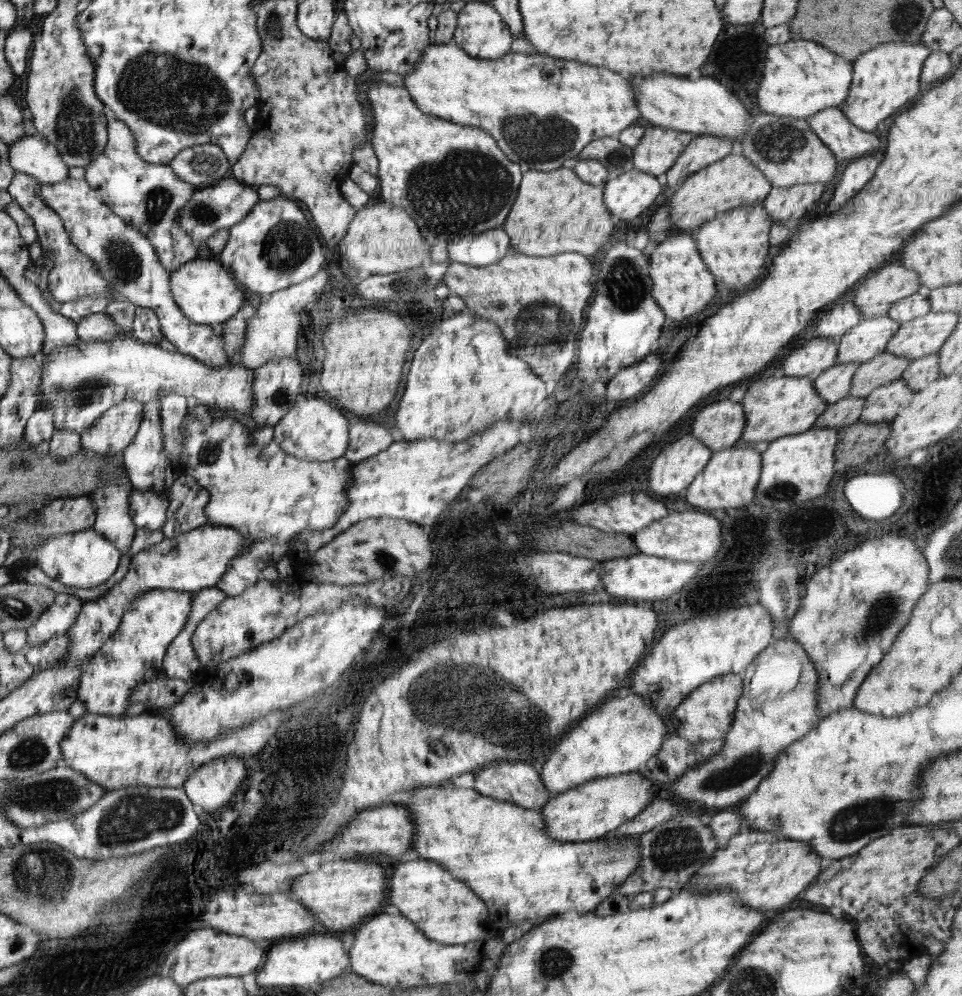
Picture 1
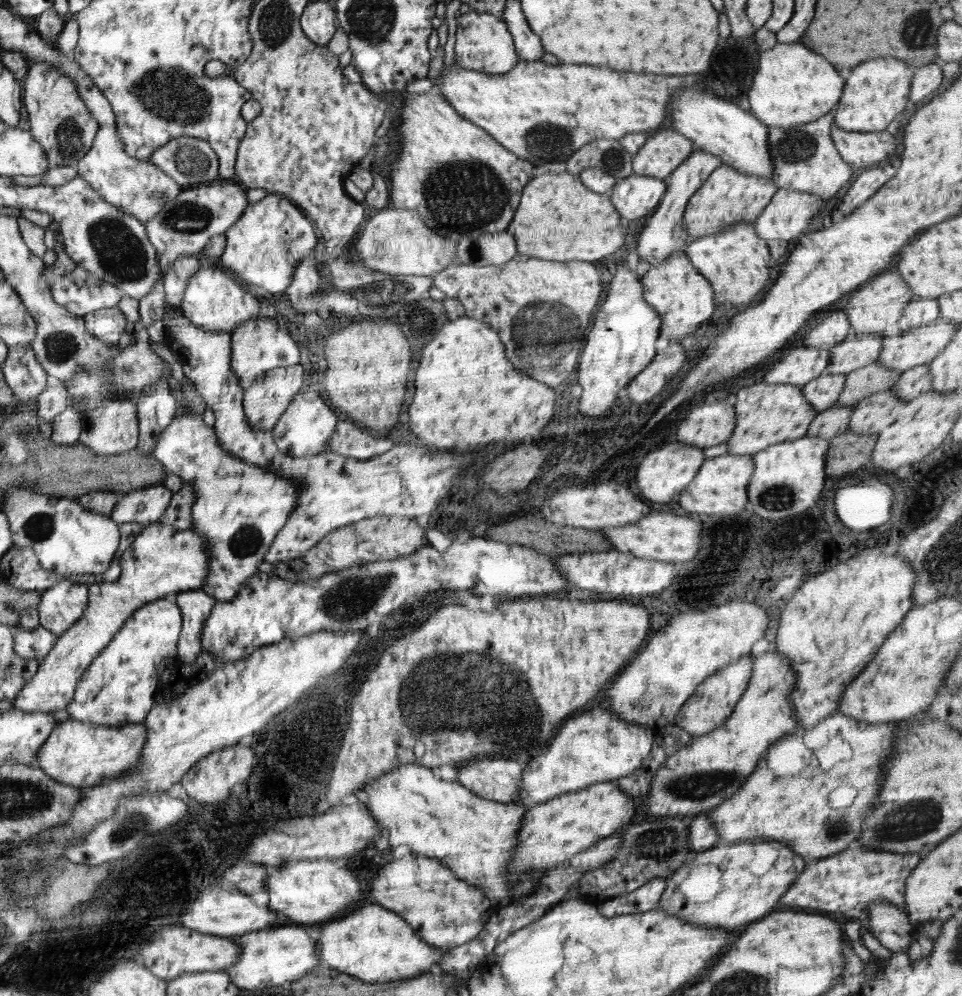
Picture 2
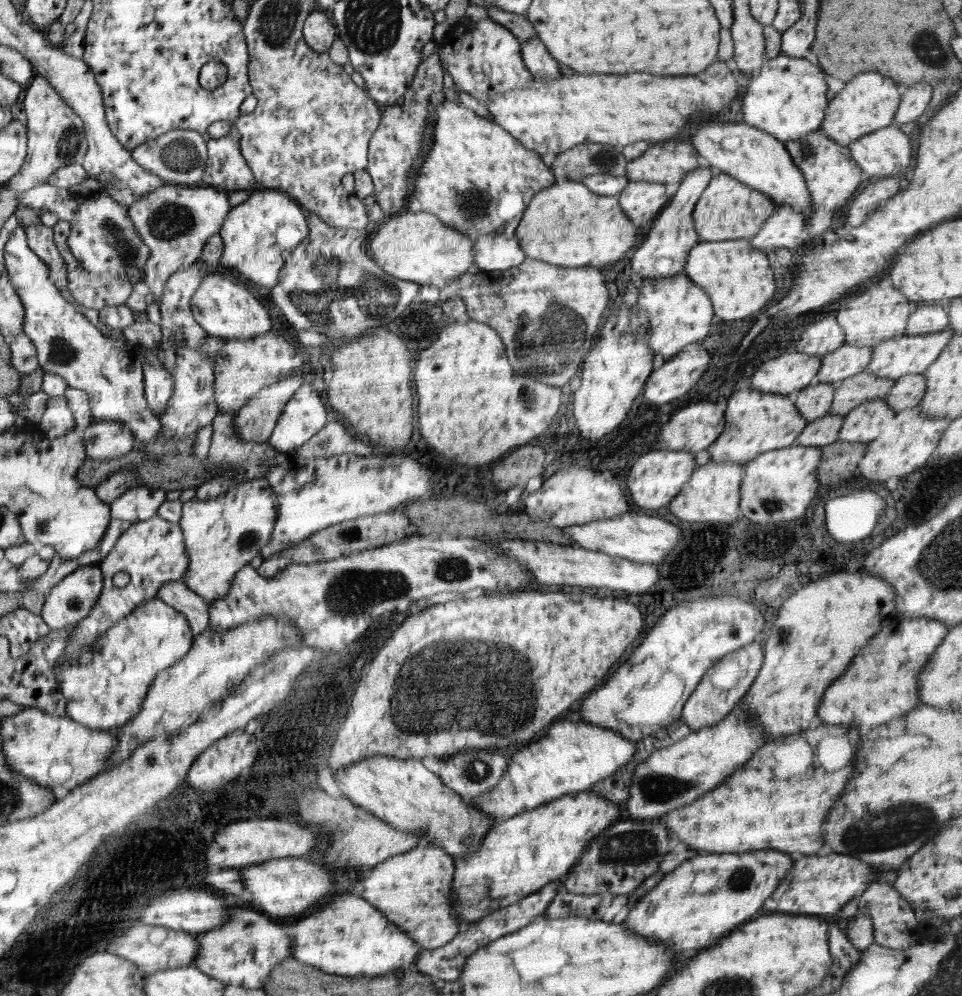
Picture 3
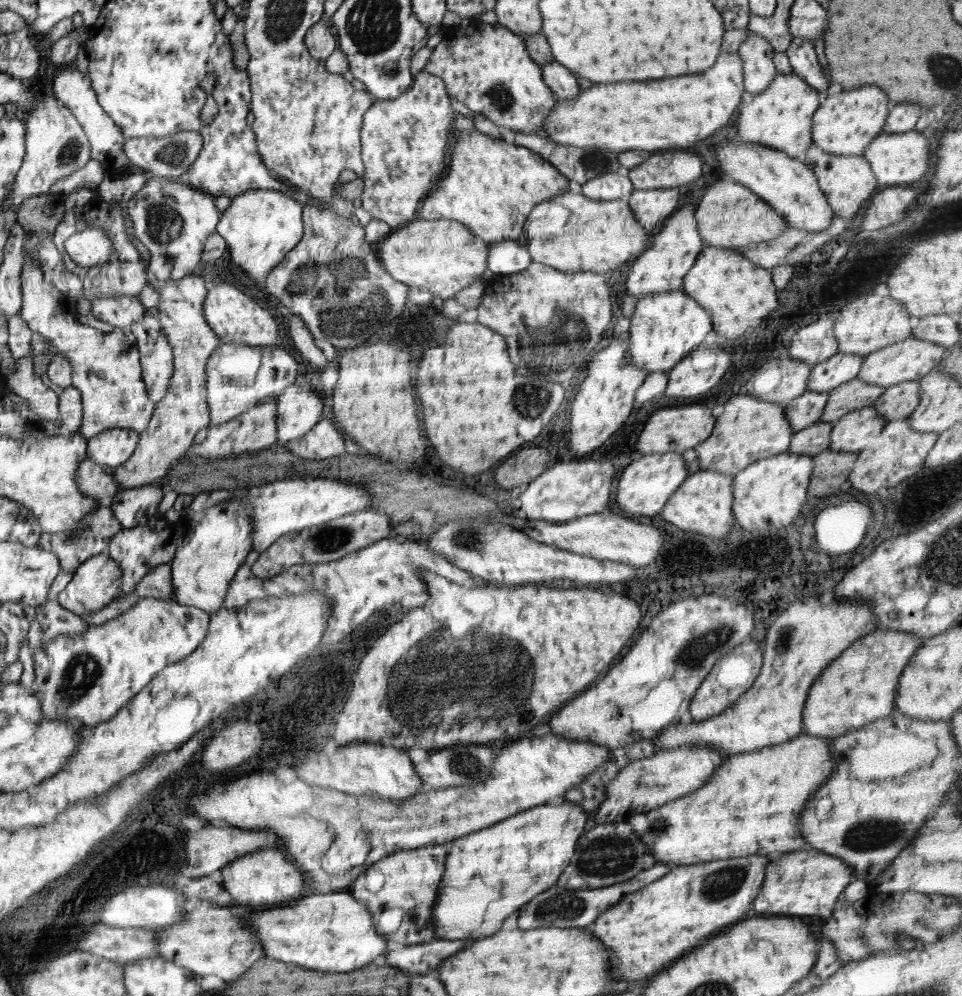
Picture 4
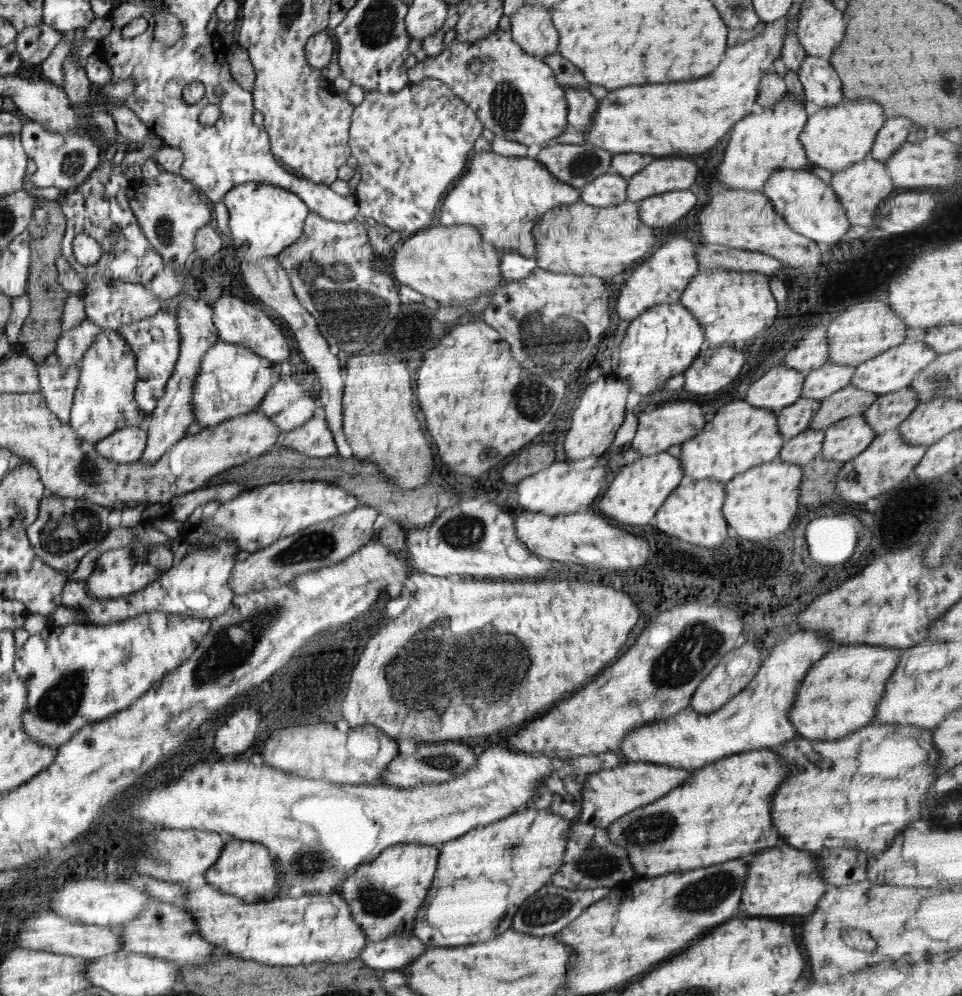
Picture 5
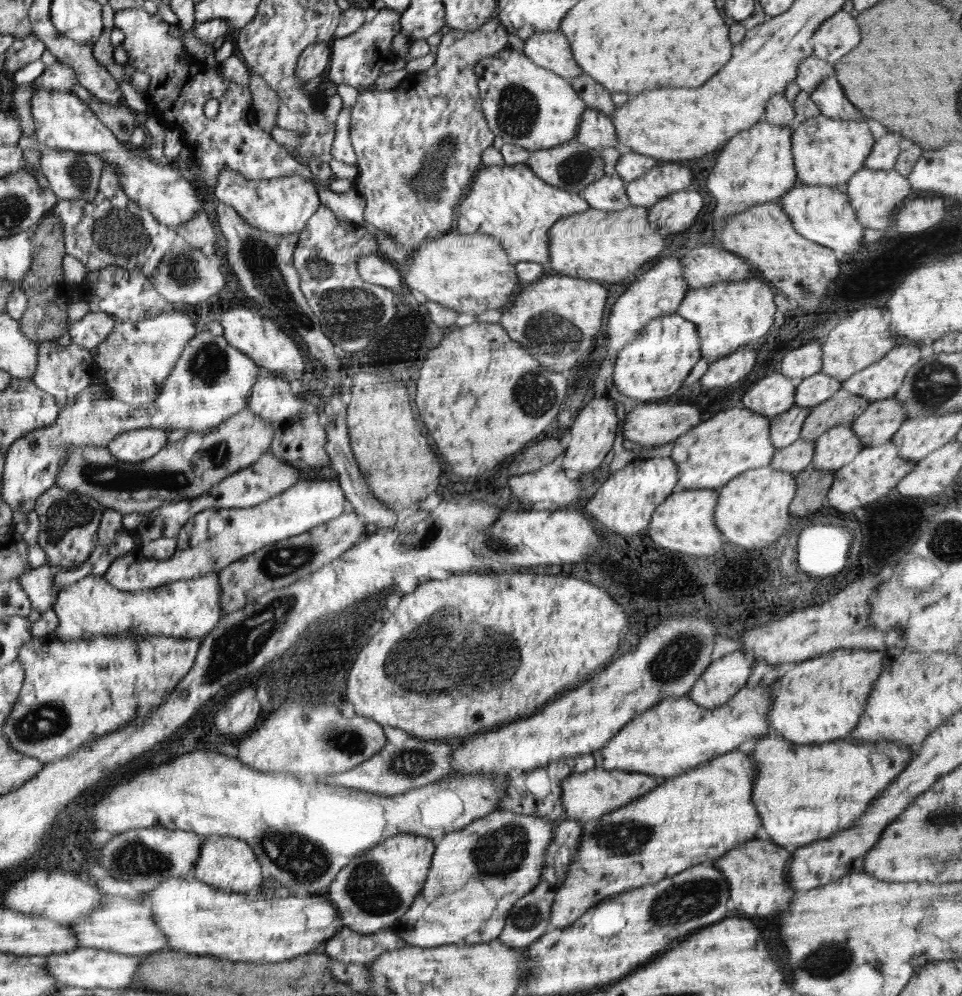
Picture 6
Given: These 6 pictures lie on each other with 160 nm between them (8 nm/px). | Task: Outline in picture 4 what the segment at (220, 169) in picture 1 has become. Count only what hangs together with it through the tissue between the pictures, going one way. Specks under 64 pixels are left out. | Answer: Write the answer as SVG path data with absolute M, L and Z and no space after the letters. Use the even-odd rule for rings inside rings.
M182 131L165 138L126 138L123 149L135 168L144 171L152 180L157 177L184 180L186 172L203 153L204 136L198 131Z

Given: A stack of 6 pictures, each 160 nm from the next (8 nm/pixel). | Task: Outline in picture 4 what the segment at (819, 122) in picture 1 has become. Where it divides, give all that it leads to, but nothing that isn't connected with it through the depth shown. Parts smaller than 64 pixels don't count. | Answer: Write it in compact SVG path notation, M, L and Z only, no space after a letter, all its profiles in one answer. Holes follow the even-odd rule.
M883 130L864 149L862 155L870 163L878 184L886 184L890 187L906 186L912 182L918 182L920 178L928 176L932 170L930 142L919 132L887 133Z

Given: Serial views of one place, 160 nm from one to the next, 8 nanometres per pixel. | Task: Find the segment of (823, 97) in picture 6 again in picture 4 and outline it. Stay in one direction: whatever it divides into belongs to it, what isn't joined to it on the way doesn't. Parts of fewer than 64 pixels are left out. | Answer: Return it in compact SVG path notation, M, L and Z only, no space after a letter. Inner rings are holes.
M794 37L792 44L785 50L785 53L789 58L792 70L800 78L806 80L819 94L828 90L832 80L830 79L830 82L826 81L812 42L808 42L804 38Z

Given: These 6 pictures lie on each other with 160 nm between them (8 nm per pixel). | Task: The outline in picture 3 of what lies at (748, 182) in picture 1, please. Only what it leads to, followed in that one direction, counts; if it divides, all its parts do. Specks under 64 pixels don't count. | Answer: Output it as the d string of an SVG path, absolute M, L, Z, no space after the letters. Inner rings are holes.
M715 172L706 185L693 210L693 223L700 241L720 242L738 239L751 239L774 212L773 200L763 192L751 189L747 184L736 180L729 174Z

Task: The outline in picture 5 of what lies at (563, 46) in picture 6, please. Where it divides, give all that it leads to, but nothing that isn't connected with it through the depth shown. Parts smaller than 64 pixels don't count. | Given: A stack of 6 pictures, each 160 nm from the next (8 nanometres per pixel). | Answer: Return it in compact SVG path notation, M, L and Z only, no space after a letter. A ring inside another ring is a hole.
M522 6L510 17L510 26L512 39L529 55L542 60L546 55L558 53L557 46L560 35L553 25L551 13L544 10L542 6Z

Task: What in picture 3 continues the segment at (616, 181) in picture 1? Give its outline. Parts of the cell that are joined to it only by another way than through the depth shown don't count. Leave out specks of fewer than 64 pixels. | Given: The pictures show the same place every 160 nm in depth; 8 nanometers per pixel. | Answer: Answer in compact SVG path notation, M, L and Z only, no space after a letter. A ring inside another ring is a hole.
M630 180L618 197L621 209L637 227L654 220L670 200L665 185Z

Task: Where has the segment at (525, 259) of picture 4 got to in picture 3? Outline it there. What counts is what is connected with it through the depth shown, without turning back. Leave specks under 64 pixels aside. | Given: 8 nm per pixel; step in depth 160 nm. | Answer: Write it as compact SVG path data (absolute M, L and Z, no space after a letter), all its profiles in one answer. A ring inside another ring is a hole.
M490 233L474 240L474 268L482 271L506 270L524 262L527 256L516 237Z

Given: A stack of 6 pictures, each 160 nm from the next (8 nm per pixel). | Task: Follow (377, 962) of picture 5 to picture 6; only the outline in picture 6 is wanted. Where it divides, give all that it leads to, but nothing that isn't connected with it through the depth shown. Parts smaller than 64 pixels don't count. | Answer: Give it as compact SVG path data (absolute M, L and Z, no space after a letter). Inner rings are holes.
M343 926L338 928L334 937L328 938L324 950L326 956L338 962L370 965L379 954L402 949L404 946L406 942L393 929L364 935Z

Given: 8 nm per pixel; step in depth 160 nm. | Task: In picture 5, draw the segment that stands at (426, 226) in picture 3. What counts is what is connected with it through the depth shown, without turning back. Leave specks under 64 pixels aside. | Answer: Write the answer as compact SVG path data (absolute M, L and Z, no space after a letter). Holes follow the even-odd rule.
M438 223L419 230L394 246L394 252L387 259L392 277L398 284L406 284L422 296L434 298L442 305L468 306L474 298L485 292L496 290L505 280L499 267L501 251L486 242L477 228L470 225L444 226Z

